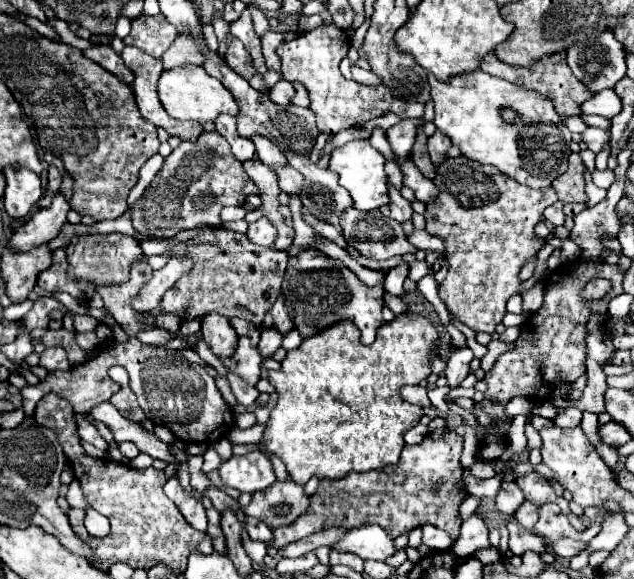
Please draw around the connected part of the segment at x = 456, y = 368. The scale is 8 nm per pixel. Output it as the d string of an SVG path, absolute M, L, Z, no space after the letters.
M461 347L457 353L453 353L449 357L449 361L447 361L449 365L445 369L445 377L447 377L447 385L451 389L459 387L459 383L469 375L471 359L473 359L473 351L469 347Z

